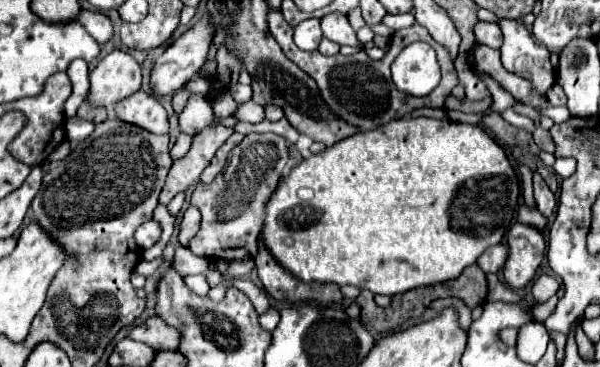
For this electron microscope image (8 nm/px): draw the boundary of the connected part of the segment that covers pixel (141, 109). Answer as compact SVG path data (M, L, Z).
M142 89L115 105L115 113L121 121L133 123L153 135L169 133L169 121L163 105Z

